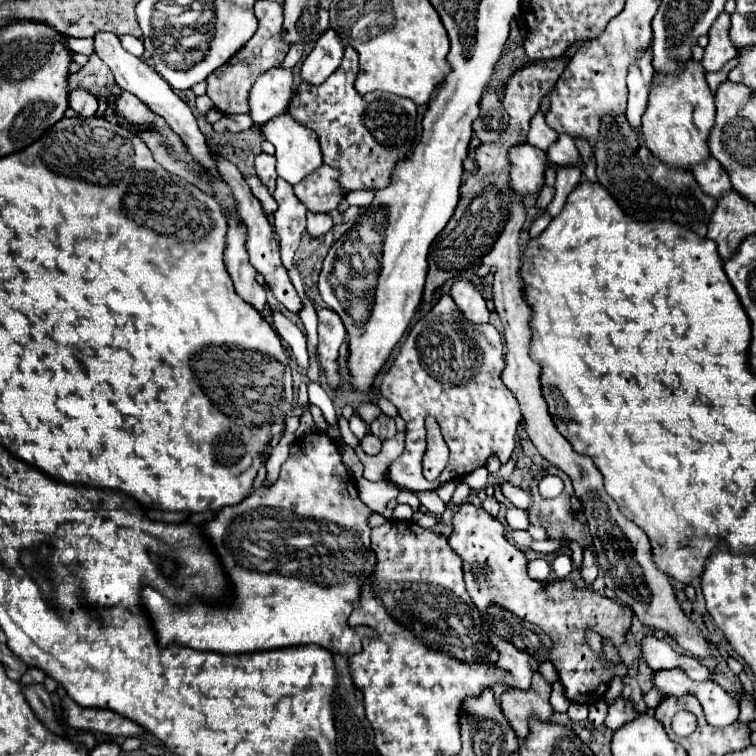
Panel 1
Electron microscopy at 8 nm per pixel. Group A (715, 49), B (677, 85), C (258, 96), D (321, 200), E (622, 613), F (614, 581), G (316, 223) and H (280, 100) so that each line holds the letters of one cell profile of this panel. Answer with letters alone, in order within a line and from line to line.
A
B
C H
D
E
F
G

